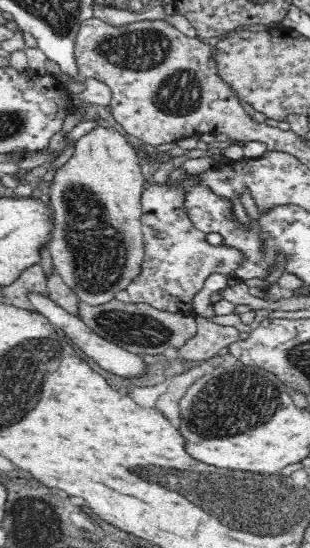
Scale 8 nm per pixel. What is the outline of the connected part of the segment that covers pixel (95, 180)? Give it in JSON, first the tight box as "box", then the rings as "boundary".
{"box":[49,125,143,304],"boundary":[[[101,125],[91,128],[89,132],[82,138],[77,140],[73,155],[60,168],[55,170],[53,178],[51,179],[49,188],[49,202],[51,204],[50,210],[53,210],[53,234],[51,234],[51,242],[49,242],[49,252],[52,258],[52,266],[60,274],[63,282],[72,288],[77,294],[78,298],[87,304],[105,304],[109,300],[115,298],[115,294],[119,290],[125,290],[129,286],[129,282],[141,272],[141,262],[143,262],[143,239],[142,239],[142,194],[143,194],[143,174],[141,173],[141,166],[139,165],[139,157],[135,153],[129,142],[125,140],[125,136],[115,131],[113,127],[103,127]]]}

